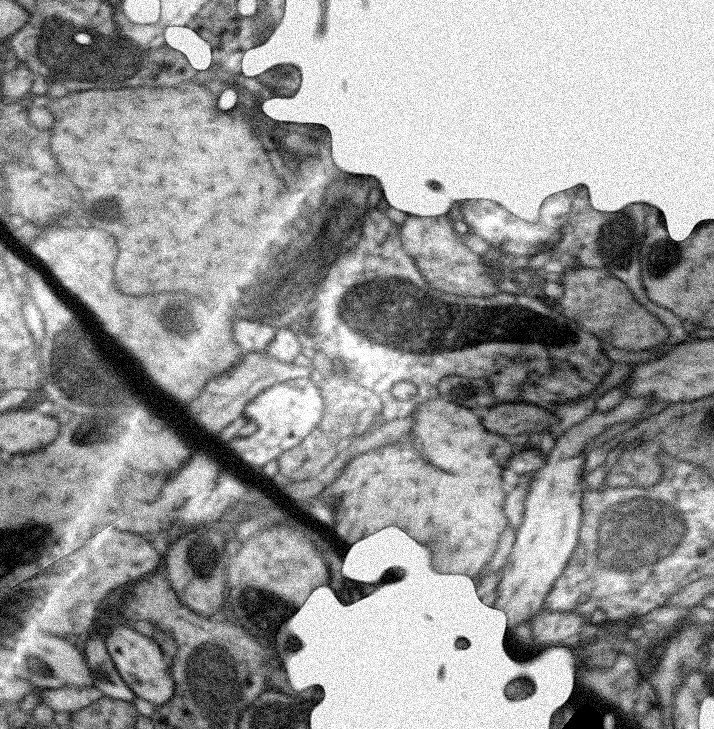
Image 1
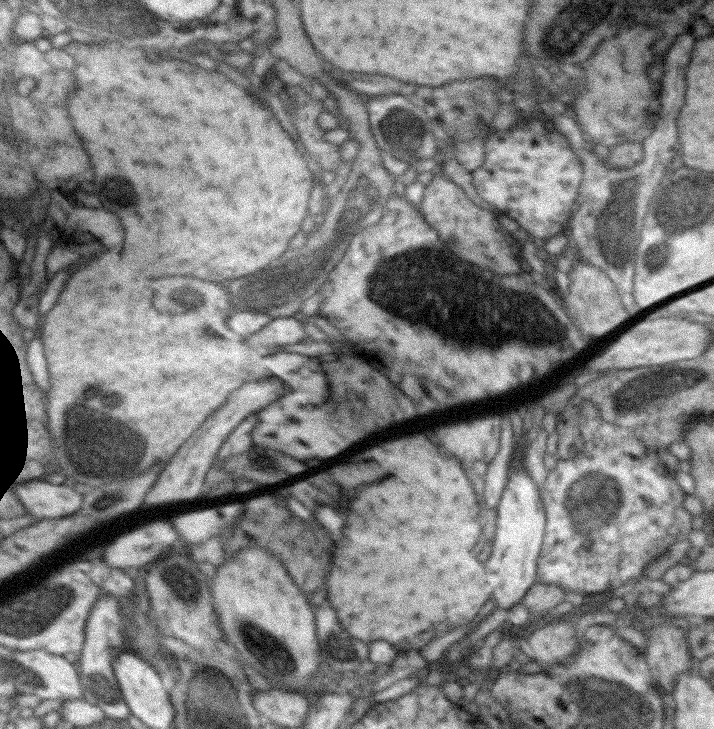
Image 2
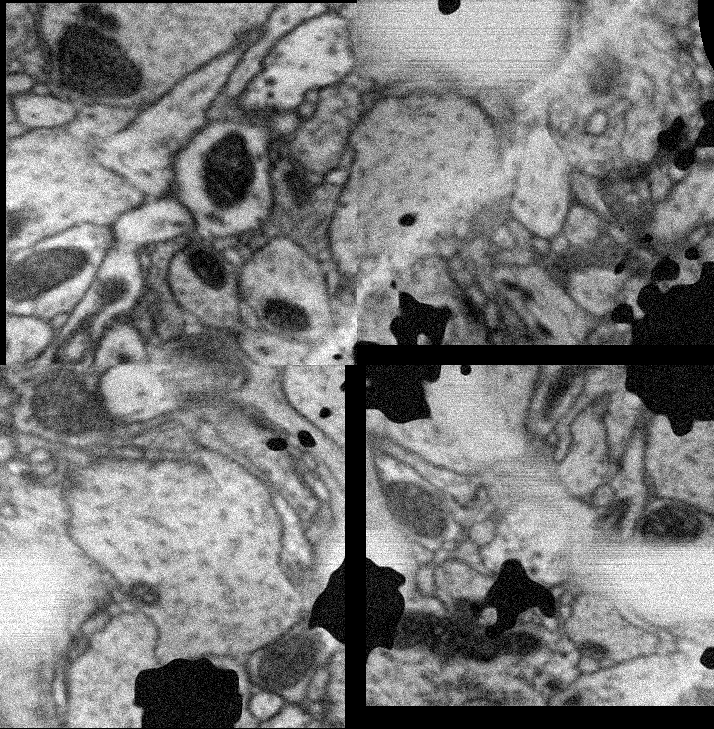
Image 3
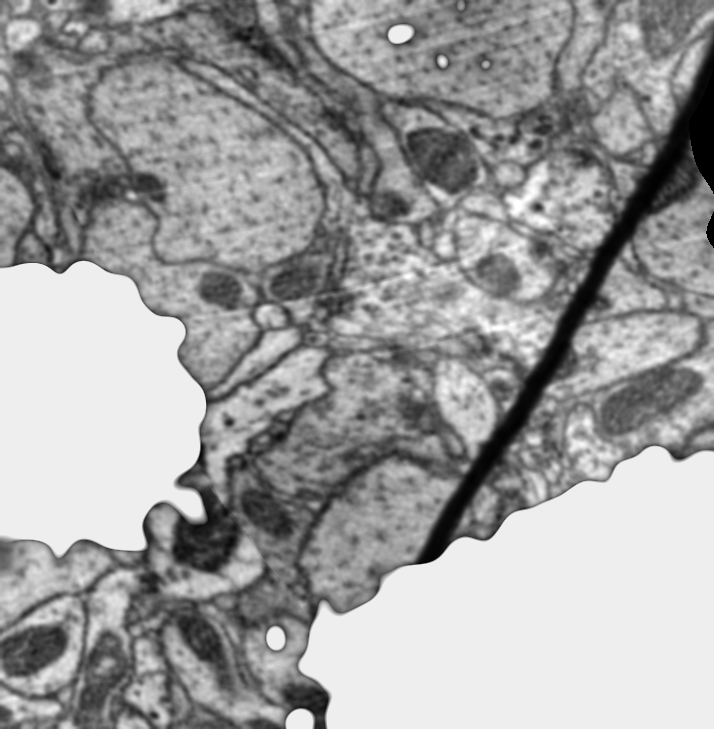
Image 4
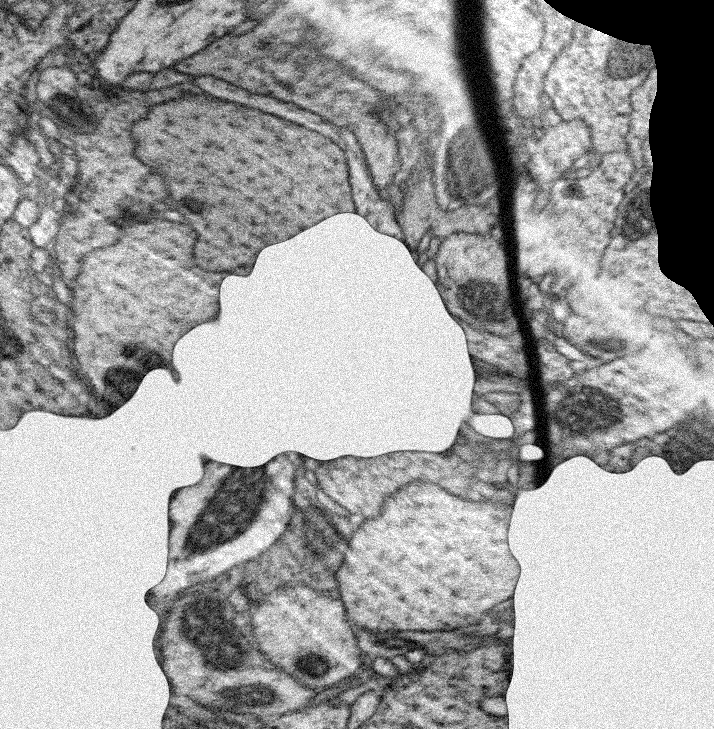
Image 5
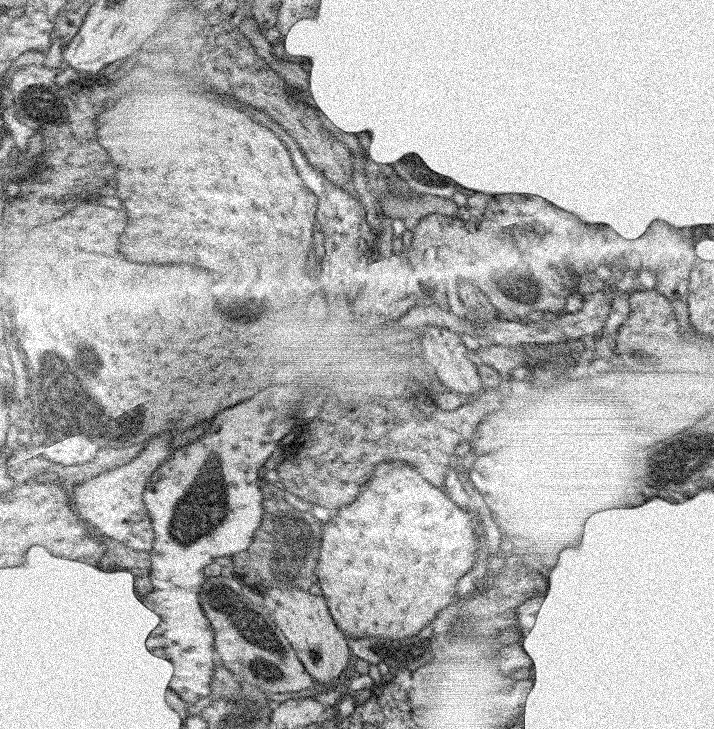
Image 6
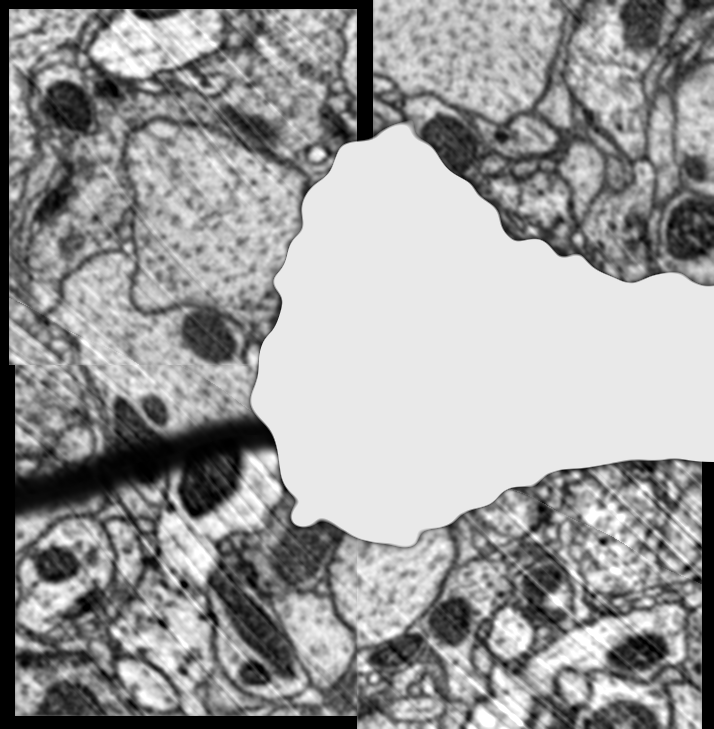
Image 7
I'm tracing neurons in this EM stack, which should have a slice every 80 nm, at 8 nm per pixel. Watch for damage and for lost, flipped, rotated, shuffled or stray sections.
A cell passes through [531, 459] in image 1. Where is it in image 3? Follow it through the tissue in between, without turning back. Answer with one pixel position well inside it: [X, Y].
[543, 187]

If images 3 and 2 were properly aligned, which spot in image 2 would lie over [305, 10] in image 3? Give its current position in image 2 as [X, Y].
[267, 349]

